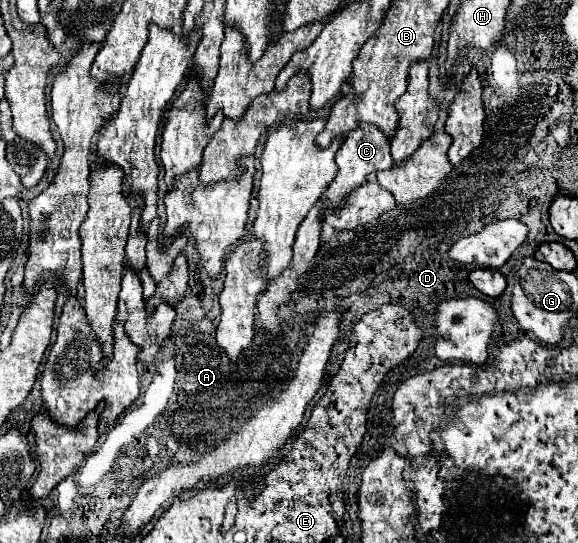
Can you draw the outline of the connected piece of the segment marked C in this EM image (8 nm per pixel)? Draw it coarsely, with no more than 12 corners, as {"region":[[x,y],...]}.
{"region":[[358,126],[336,152],[338,174],[322,194],[340,206],[370,172],[390,170],[390,140]]}

